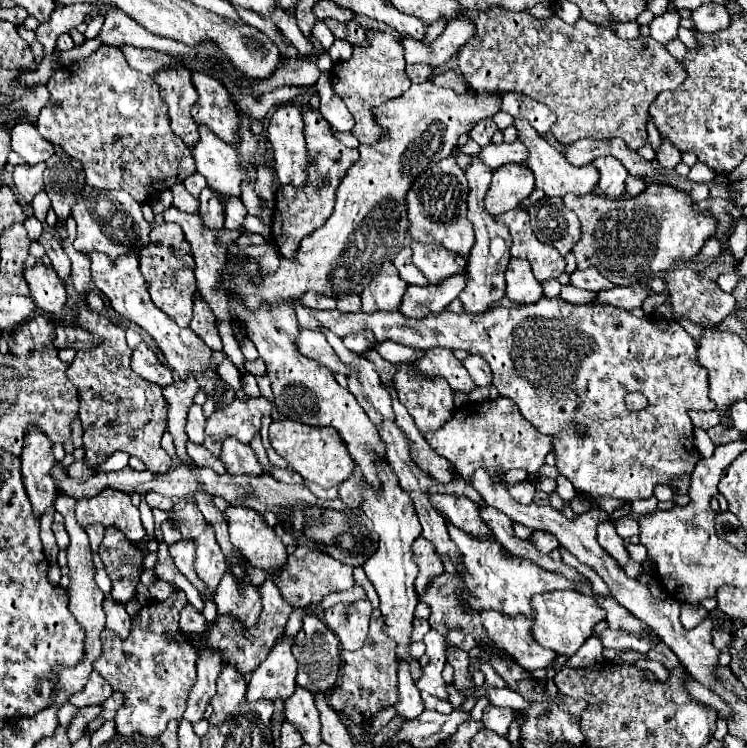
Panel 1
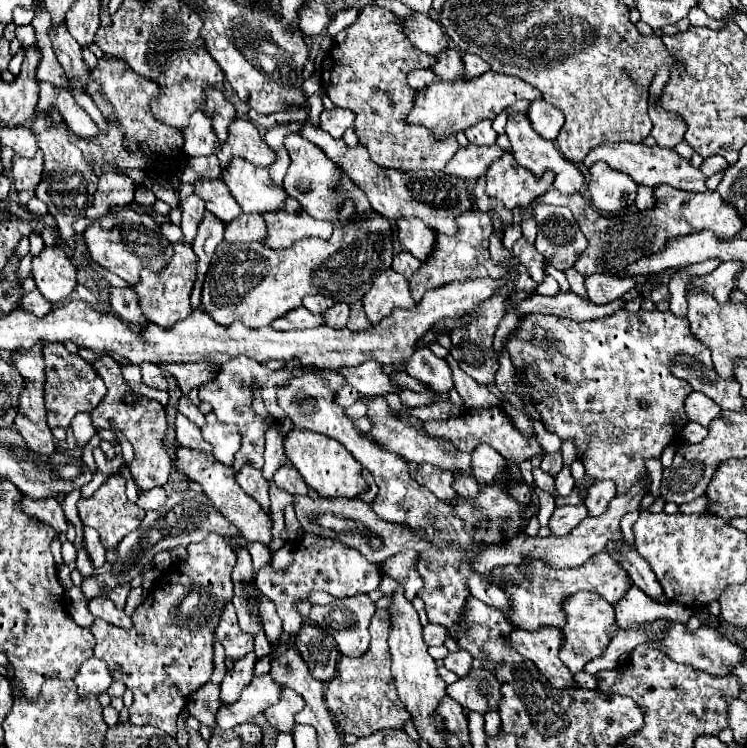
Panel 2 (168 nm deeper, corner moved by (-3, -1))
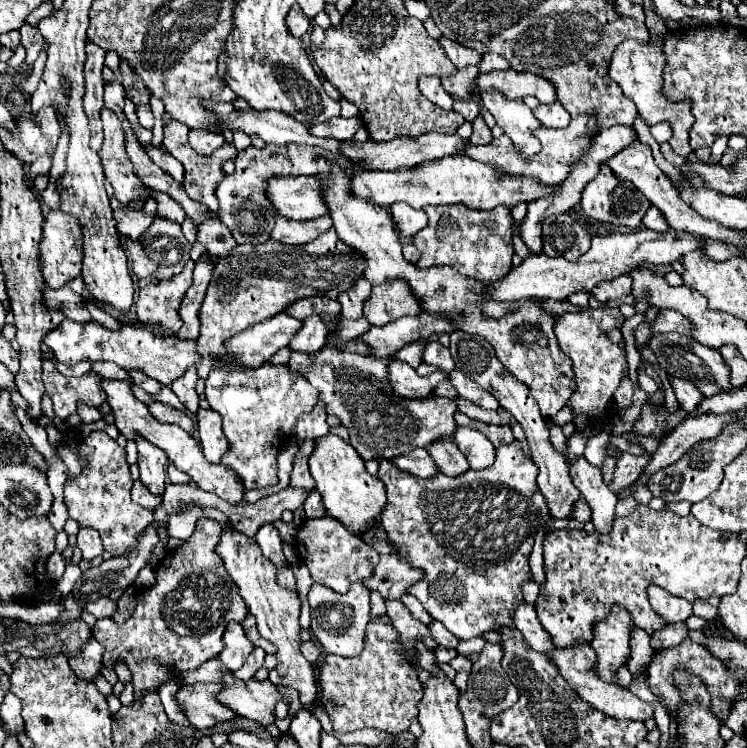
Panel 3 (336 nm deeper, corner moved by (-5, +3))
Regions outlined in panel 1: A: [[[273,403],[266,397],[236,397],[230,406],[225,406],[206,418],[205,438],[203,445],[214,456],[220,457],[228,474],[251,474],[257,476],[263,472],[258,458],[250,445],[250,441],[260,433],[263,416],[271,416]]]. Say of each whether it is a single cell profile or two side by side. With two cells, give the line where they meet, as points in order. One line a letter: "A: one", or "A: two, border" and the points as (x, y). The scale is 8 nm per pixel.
A: two, border (249, 444), (239, 441), (234, 436), (228, 436), (221, 444), (219, 456)

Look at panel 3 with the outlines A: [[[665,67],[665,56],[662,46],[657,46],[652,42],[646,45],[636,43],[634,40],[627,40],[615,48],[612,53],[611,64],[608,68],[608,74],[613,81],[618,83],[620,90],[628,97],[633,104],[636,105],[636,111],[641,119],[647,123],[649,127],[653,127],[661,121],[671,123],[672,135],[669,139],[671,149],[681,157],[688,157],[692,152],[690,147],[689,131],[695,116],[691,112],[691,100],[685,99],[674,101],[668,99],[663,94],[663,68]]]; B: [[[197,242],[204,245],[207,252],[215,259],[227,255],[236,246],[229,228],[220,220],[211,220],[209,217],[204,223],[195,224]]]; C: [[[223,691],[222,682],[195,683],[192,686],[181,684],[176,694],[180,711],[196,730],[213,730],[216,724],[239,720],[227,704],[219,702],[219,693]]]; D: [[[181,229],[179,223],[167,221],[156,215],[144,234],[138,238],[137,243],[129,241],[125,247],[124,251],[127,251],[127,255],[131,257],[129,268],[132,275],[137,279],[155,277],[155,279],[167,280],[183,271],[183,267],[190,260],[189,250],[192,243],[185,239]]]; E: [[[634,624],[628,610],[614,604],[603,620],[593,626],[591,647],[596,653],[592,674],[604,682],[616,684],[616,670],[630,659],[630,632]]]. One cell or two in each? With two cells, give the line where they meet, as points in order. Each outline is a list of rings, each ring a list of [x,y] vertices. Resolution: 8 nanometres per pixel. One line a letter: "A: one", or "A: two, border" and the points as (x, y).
A: one
B: one
C: one
D: one
E: one

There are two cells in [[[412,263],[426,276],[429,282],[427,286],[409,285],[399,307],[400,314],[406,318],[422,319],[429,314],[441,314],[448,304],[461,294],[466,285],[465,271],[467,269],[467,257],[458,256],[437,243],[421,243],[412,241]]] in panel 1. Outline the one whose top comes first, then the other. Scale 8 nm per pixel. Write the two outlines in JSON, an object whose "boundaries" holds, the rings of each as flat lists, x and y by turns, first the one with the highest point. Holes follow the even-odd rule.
{"boundaries":[[[412,241,412,263,426,276,429,284,439,284,457,274,465,273,467,257,458,256,437,243]],[[457,274,439,284,409,285,399,307,406,318,422,319,429,314,441,314,448,304,461,294,466,285,466,275]]]}

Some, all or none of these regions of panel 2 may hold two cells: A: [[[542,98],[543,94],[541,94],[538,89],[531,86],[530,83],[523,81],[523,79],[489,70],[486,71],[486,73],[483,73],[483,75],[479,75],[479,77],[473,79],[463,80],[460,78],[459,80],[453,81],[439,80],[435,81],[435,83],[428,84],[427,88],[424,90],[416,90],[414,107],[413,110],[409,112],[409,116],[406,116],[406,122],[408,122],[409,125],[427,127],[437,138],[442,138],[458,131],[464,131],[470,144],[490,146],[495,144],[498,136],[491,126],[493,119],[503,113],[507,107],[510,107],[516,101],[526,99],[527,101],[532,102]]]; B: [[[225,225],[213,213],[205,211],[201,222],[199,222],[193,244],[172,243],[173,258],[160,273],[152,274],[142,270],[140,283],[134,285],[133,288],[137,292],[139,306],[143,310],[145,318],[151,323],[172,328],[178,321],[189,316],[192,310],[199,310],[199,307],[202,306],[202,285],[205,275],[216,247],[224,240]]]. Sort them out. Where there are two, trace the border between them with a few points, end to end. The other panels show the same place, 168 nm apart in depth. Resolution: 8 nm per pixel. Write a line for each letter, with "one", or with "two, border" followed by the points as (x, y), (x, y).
A: two, border (491, 122), (483, 119), (469, 126), (464, 131)
B: two, border (192, 244), (192, 251), (196, 256), (195, 280), (190, 290), (189, 298), (192, 309)

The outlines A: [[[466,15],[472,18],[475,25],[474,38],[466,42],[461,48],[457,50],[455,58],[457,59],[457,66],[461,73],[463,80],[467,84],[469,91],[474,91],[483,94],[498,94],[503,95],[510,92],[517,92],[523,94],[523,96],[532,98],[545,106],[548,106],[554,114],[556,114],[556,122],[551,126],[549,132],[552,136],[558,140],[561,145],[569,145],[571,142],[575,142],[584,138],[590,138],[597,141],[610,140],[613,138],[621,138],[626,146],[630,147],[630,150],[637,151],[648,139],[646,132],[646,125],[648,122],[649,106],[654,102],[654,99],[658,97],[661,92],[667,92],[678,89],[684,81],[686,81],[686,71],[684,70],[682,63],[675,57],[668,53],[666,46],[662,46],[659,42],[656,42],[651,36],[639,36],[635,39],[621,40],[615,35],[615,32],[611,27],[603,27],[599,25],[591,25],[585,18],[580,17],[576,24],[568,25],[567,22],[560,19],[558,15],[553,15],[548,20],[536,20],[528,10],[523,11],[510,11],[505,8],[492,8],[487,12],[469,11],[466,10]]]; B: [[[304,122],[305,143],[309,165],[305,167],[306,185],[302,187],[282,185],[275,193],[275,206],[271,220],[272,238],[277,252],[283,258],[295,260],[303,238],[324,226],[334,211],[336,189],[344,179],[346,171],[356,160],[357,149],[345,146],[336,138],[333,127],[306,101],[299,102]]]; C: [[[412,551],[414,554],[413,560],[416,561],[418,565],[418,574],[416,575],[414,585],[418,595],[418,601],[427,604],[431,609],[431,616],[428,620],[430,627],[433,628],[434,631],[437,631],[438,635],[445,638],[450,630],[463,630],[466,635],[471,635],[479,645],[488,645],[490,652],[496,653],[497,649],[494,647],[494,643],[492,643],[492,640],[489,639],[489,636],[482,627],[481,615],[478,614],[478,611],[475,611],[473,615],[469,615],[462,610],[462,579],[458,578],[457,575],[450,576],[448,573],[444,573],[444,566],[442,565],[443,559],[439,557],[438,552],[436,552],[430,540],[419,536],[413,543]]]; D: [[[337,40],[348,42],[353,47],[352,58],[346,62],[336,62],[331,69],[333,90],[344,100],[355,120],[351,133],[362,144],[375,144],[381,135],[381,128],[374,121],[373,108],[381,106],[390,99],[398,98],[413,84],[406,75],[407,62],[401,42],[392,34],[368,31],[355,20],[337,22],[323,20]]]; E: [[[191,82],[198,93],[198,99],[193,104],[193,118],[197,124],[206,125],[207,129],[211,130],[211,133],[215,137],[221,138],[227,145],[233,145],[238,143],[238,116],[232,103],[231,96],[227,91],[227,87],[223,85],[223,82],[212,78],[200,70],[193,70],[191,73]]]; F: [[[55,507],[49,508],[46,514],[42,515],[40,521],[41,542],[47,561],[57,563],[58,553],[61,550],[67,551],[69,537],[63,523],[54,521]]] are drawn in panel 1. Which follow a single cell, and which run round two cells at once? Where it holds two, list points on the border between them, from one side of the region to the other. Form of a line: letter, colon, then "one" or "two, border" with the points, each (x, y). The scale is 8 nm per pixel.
A: one
B: one
C: two, border (443, 573), (435, 576), (417, 594)
D: two, border (369, 31), (369, 43), (366, 46), (353, 47)
E: one
F: two, border (55, 521), (51, 525), (51, 532), (59, 550)

